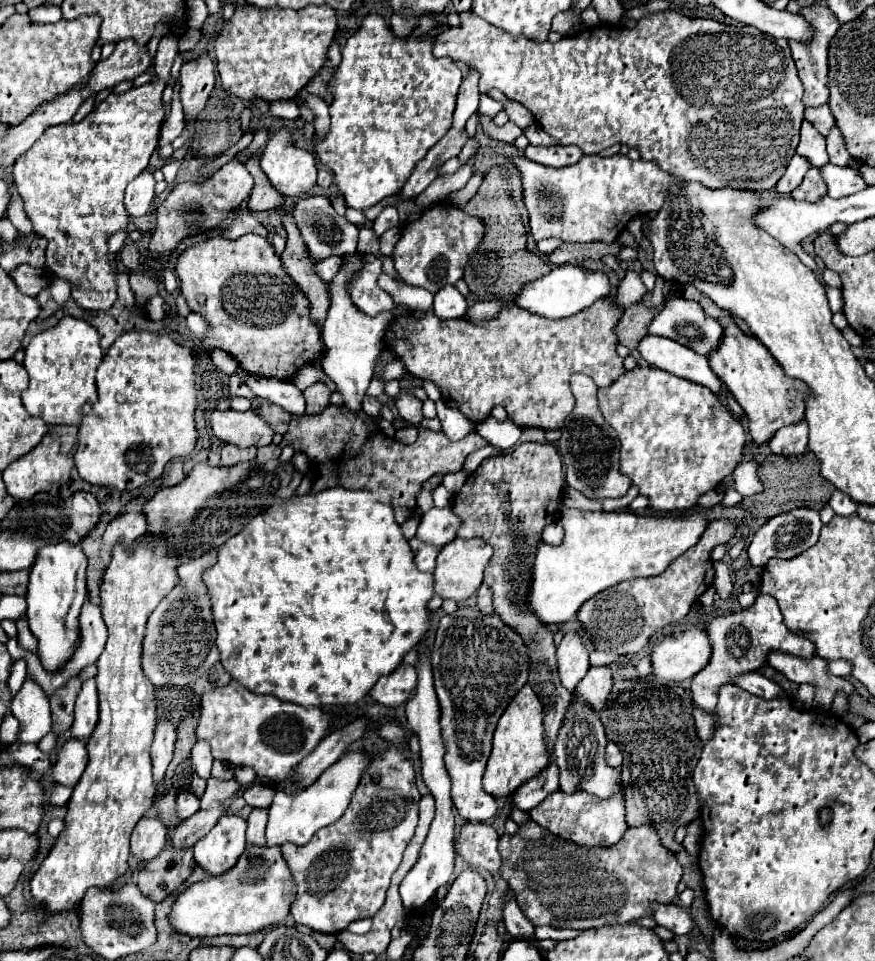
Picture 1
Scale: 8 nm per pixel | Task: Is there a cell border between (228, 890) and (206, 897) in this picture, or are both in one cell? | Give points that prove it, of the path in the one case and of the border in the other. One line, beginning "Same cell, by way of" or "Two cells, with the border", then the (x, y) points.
Same cell, by way of (217, 890)

